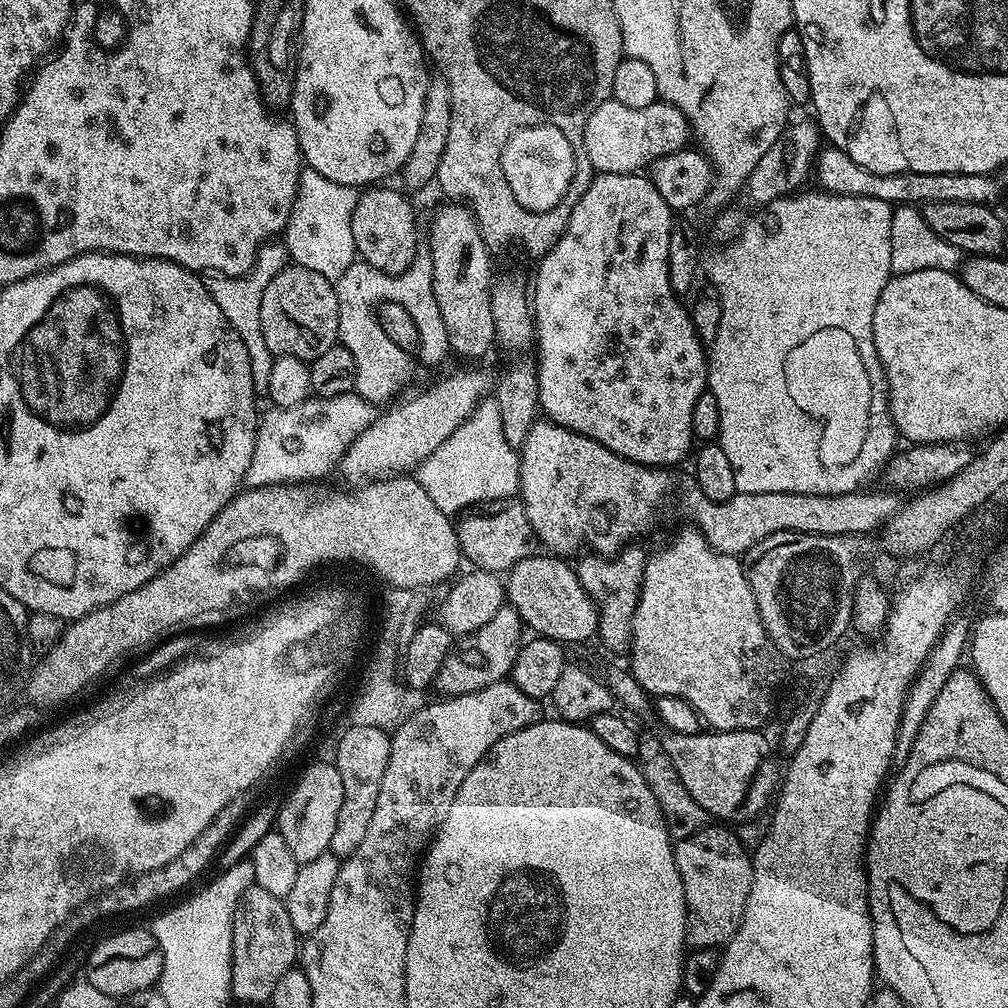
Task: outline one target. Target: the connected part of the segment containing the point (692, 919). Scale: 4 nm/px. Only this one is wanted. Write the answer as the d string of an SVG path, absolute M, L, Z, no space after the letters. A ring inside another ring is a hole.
M705 826L684 840L675 841L676 865L688 903L687 943L693 949L715 948L727 944L744 921L746 902L752 885L749 849L728 826Z

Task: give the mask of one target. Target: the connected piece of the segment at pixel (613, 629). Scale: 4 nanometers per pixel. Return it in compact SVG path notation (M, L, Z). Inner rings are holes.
M633 542L611 556L584 554L588 556L581 555L581 560L574 564L578 582L582 582L599 610L600 621L596 627L598 640L612 652L627 653L632 642L632 619L638 606L646 563L646 552L638 545L639 543Z

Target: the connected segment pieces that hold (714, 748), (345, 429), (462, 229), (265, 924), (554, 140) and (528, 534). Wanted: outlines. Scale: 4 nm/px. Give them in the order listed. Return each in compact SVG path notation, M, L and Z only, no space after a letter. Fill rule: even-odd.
M754 728L729 732L697 730L690 734L665 731L658 748L674 762L682 786L705 808L709 817L732 822L728 820L734 819L739 812L744 818L755 817L755 812L767 813L777 795L782 776L779 771L776 773L776 764L771 760L772 748L764 734ZM759 772L760 788L752 788Z
M355 390L337 396L316 396L303 400L302 403L289 408L269 407L269 412L259 417L254 442L254 458L250 470L246 470L244 484L250 488L264 488L268 484L295 484L312 480L320 476L328 467L337 465L344 452L352 445L354 438L362 434L374 419L374 404Z
M444 202L440 212L432 216L432 225L428 228L427 251L432 258L432 281L434 298L438 298L438 310L442 313L442 322L446 322L448 346L460 356L484 356L496 344L494 330L494 312L490 310L492 301L492 260L487 242L482 238L478 222L467 206L459 202Z
M255 884L244 890L234 910L231 940L231 995L252 1004L267 1003L279 978L297 963L300 938L283 899Z
M537 122L518 128L506 142L502 150L500 165L506 182L522 206L531 212L548 212L566 194L574 178L574 158L576 148L568 140L568 133L556 124Z
M519 499L486 500L461 513L455 521L456 537L465 561L469 560L472 568L481 568L497 574L507 573L513 564L522 558L533 555L538 541L536 532L526 518L526 510Z

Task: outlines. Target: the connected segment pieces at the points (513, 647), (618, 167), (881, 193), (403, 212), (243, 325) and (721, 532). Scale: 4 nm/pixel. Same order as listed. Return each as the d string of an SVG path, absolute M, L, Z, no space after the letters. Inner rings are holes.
M505 606L478 630L468 636L461 636L455 641L448 657L438 666L438 674L434 681L437 693L457 696L482 690L491 684L507 681L512 674L512 667L522 647L520 640L522 621L519 612L511 606Z
M604 100L587 113L584 122L582 146L597 173L636 174L647 169L658 158L681 152L689 144L688 119L680 108L663 102L642 106L642 110L634 110L634 106L622 106L622 102L617 100Z
M825 147L815 157L814 172L821 189L833 196L865 196L878 198L891 204L949 204L950 202L970 202L971 204L995 205L1000 196L1000 188L992 181L991 175L982 174L922 174L921 172L899 172L898 174L874 174L858 162L854 162L841 148Z
M372 186L357 195L352 215L354 246L361 261L386 274L397 276L410 266L418 251L416 212L402 193L384 187L388 186Z
M280 242L263 244L256 260L252 263L252 269L240 276L221 276L212 274L207 277L206 283L210 290L210 298L218 302L218 310L226 314L226 322L234 326L238 338L246 346L246 354L250 354L250 374L254 378L254 390L258 394L268 391L268 379L270 378L270 366L273 362L273 354L266 346L266 338L262 338L262 294L266 286L270 286L270 278L278 274L289 263L288 249Z
M689 486L684 492L684 508L693 525L708 540L716 552L734 557L746 554L758 542L775 532L813 532L819 536L863 536L883 529L884 525L901 509L902 500L892 490L868 492L857 490L837 496L815 496L793 492L770 494L742 494L737 492L728 500L706 498L702 490Z

